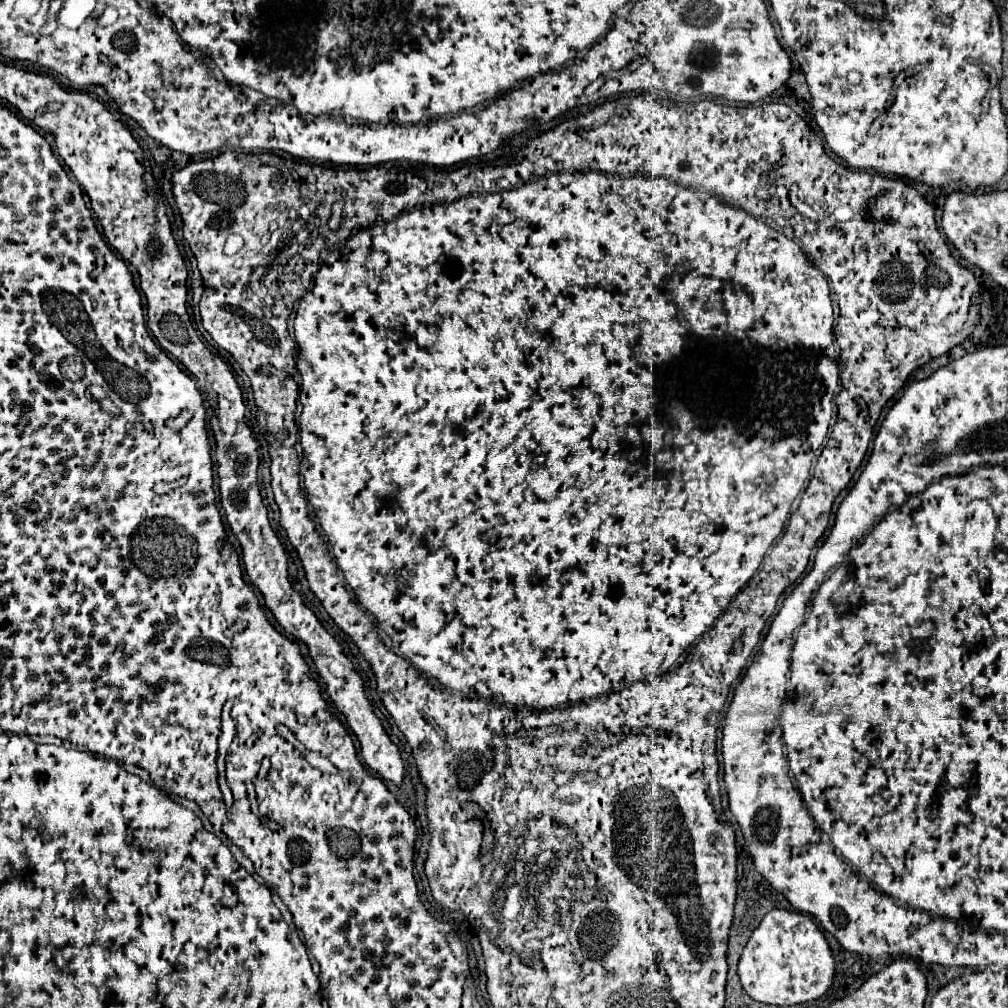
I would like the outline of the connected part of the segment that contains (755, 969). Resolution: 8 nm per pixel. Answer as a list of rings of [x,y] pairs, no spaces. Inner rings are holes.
[[[772,909],[764,915],[738,963],[744,991],[754,1001],[778,1007],[820,999],[832,987],[834,973],[836,963],[822,931],[810,917],[786,909]]]

